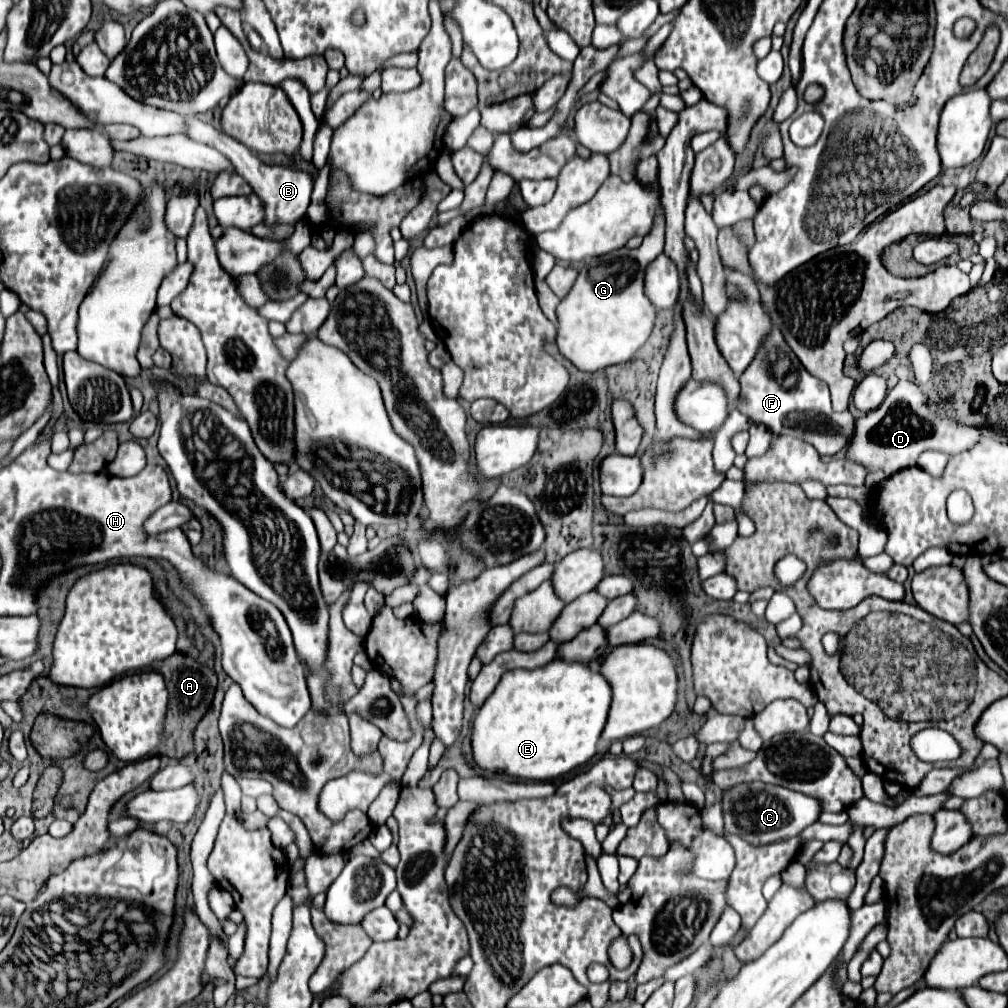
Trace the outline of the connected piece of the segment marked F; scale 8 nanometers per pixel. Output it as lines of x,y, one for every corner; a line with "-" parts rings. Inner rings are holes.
775,326
773,334
769,334
769,342
765,342
761,354
757,354
757,360
753,360
749,370
741,376
741,394
745,396
745,402
739,410
751,422
767,426
773,434
791,434
809,442
821,456
847,452
849,442
853,440
855,416
849,410
833,412
825,382
811,376
805,366
801,366
799,358
785,346
785,340

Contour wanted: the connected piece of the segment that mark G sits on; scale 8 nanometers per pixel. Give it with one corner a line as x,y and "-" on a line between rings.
657,206
655,224
635,250
619,248
583,264
573,290
557,306
557,346
559,352
583,372
597,372
613,364
623,364
647,342
655,326
657,310
645,294
645,270
663,252
665,212

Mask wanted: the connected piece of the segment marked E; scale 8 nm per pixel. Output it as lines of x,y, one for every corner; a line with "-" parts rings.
555,658
539,670
509,670
475,716
473,758
487,772
499,772
519,780
553,780
583,766
597,754
597,742
607,724
611,700
611,684
601,672
591,670
583,662

